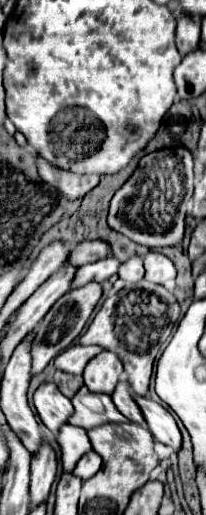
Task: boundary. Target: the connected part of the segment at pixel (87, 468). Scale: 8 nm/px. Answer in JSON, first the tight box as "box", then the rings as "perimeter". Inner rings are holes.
{"box":[73,451,101,481],"perimeter":[[[89,451],[87,455],[83,455],[79,459],[79,463],[75,465],[75,471],[73,473],[85,481],[85,479],[93,477],[99,469],[101,469],[101,457],[95,451]]]}

